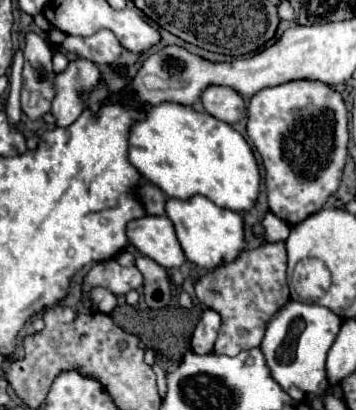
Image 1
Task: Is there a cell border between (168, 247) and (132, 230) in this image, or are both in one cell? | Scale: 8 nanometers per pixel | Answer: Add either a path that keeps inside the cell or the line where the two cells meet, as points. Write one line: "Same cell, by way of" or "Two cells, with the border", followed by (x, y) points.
Same cell, by way of (168, 254)

